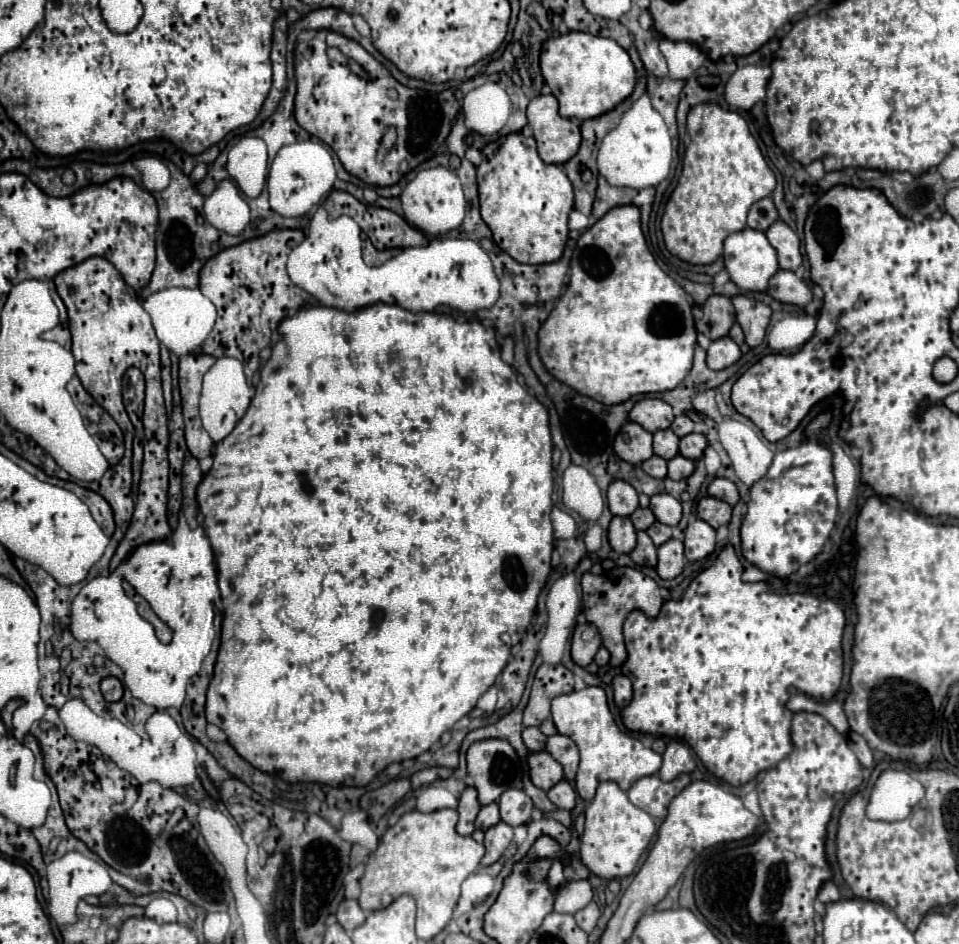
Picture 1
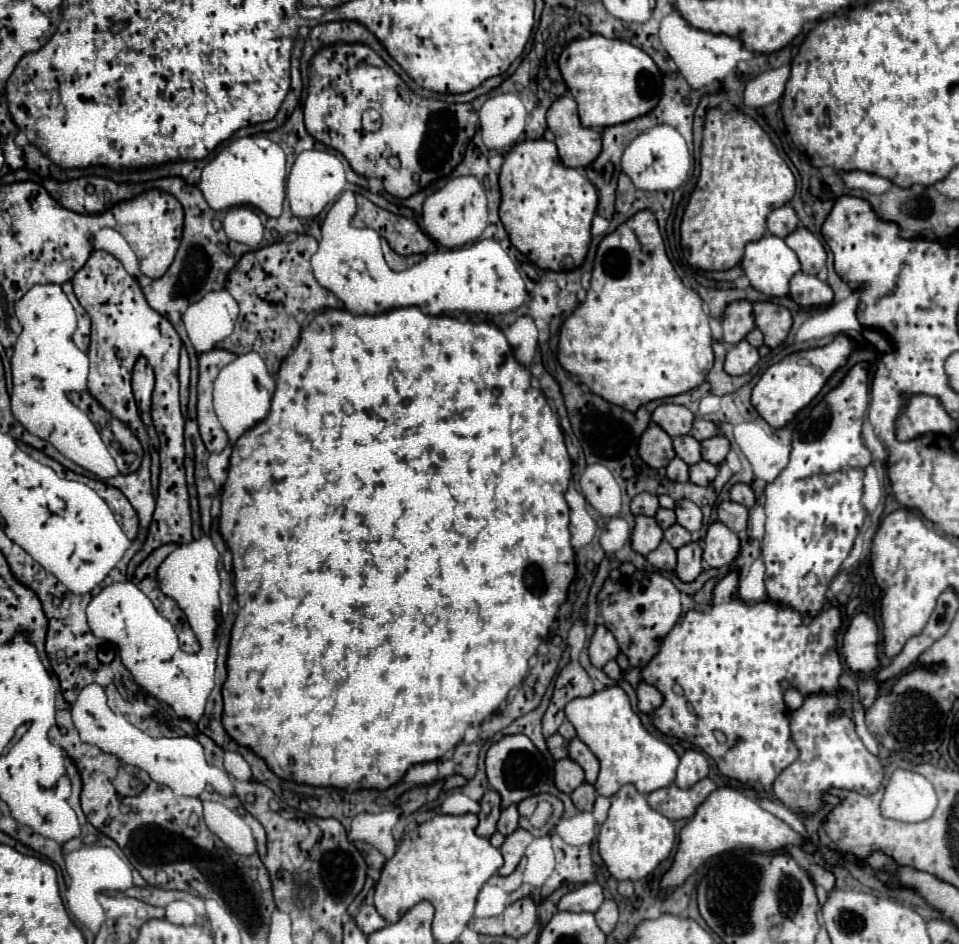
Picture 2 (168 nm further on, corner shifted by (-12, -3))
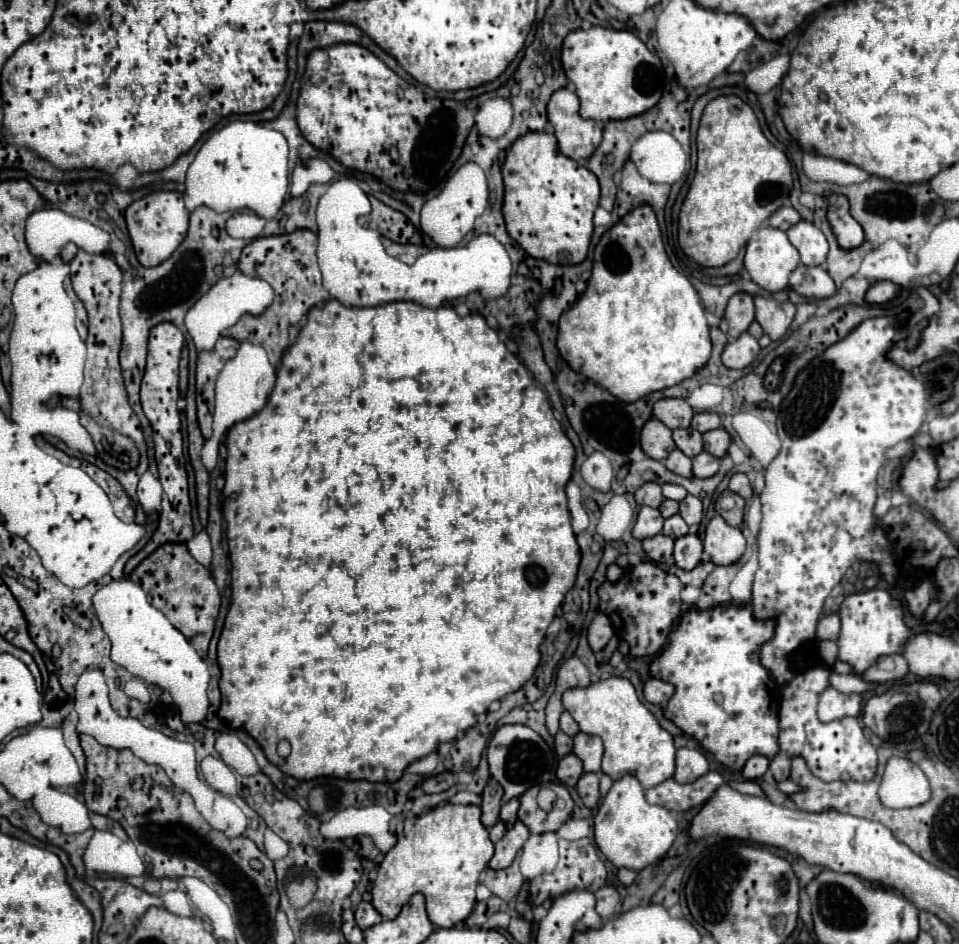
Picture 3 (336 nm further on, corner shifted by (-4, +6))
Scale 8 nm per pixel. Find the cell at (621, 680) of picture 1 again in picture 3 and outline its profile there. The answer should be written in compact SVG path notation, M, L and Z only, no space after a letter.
M647 679L643 685L643 695L649 703L661 705L661 703L667 703L669 697L673 695L673 685L659 679Z

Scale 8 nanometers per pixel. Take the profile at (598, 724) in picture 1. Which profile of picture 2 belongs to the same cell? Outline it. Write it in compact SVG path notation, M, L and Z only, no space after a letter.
M611 686L591 694L589 698L575 698L569 706L565 706L565 714L575 726L577 736L593 750L593 754L597 754L601 762L601 772L595 784L601 796L613 796L623 784L635 784L641 794L651 794L675 782L679 756L667 742L655 738L641 724L641 718L631 708L629 696L623 688Z

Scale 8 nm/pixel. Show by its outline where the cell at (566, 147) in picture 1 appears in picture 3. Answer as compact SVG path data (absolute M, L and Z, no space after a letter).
M563 87L549 99L547 119L555 129L557 145L569 159L589 159L601 143L603 123L579 117L579 97Z

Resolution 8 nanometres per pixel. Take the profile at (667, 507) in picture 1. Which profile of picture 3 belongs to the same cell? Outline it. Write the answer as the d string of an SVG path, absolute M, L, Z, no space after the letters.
M687 495L681 503L679 503L679 515L685 519L687 525L699 525L701 517L703 517L703 505L697 497Z

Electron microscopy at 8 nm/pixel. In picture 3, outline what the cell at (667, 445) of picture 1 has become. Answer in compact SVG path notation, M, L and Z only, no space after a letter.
M675 429L673 441L675 441L677 449L681 449L687 457L695 457L697 453L703 451L701 433L695 431L695 429Z

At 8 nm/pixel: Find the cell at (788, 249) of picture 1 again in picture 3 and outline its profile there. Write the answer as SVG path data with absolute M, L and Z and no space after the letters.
M799 221L797 225L787 229L787 237L791 245L799 251L803 265L823 265L829 245L819 227L809 221Z

